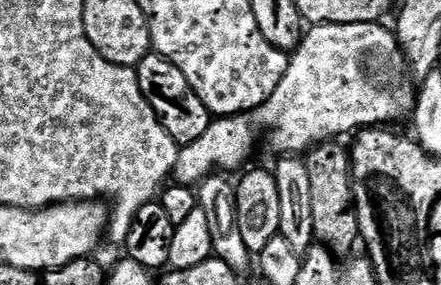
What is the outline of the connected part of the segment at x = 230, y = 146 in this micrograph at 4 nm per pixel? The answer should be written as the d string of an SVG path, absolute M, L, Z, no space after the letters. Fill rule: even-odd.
M376 22L366 26L361 24L316 24L308 27L303 41L290 53L285 78L281 86L259 108L244 112L241 116L221 116L212 119L209 130L197 138L197 142L182 145L173 173L174 183L188 186L199 185L206 176L215 173L231 174L234 168L242 169L251 151L255 148L255 139L267 132L271 148L278 154L306 154L317 144L327 140L343 138L346 132L366 129L368 126L387 126L390 120L403 120L415 111L417 84L403 55L403 47L394 31L382 28Z

